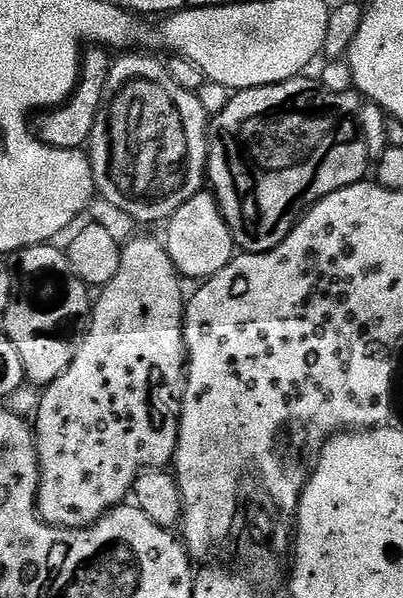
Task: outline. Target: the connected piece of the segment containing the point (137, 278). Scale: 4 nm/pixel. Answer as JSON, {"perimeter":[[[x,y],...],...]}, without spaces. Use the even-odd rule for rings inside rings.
{"perimeter":[[[136,235],[134,238],[126,241],[122,245],[123,253],[121,254],[121,266],[117,270],[117,274],[113,274],[113,282],[109,282],[98,293],[97,299],[93,304],[93,311],[89,321],[89,327],[84,335],[83,342],[80,344],[77,354],[73,358],[73,362],[69,366],[69,370],[65,370],[65,374],[61,374],[61,378],[57,378],[52,384],[46,385],[42,389],[39,397],[39,411],[33,417],[33,431],[35,434],[35,454],[39,458],[39,494],[35,498],[35,506],[39,510],[40,520],[44,520],[46,524],[51,524],[55,528],[88,528],[90,524],[96,524],[105,513],[113,508],[118,508],[124,503],[126,496],[132,495],[135,481],[144,475],[148,470],[163,470],[168,467],[175,459],[175,447],[177,446],[177,438],[179,437],[179,402],[181,393],[185,383],[185,365],[187,362],[187,347],[183,341],[183,313],[185,311],[185,292],[183,296],[183,288],[179,271],[173,266],[173,262],[167,253],[167,245],[162,239],[154,240],[151,236]]]}

